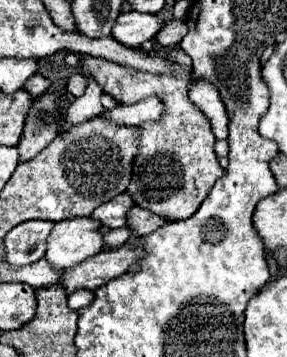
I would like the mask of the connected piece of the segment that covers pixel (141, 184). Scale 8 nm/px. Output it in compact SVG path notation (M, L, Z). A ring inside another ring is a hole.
M90 56L82 58L80 64L82 70L88 70L96 78L104 92L108 92L114 100L122 104L134 104L152 94L162 96L166 106L162 120L140 126L140 154L134 162L134 178L128 186L128 194L134 198L136 206L146 208L168 220L190 218L208 196L214 182L224 176L224 168L220 166L214 152L216 138L212 134L208 118L198 106L188 100L188 74L148 74Z

